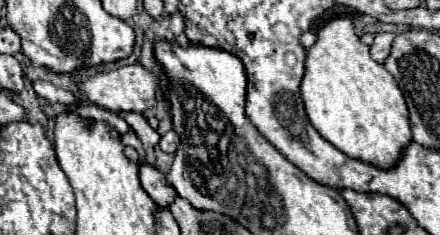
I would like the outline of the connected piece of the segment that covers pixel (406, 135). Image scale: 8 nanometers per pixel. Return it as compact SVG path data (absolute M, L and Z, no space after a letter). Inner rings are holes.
M347 16L329 20L317 30L317 42L307 48L301 98L315 130L351 158L375 166L391 166L399 150L411 142L409 112L395 78L375 62Z

